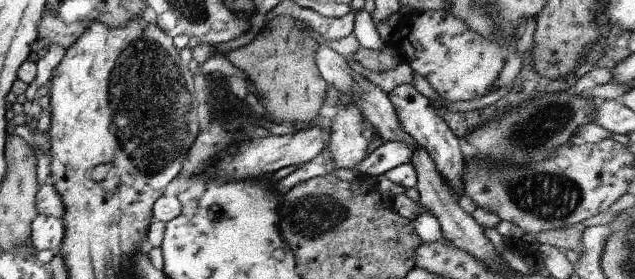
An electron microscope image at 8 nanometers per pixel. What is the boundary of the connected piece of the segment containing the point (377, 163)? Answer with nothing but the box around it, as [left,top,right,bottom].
[355,141,412,176]

